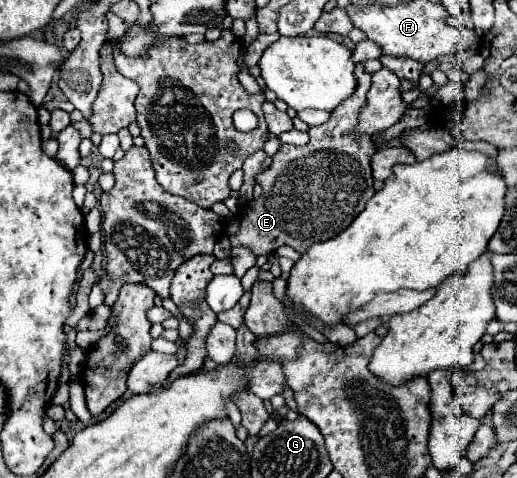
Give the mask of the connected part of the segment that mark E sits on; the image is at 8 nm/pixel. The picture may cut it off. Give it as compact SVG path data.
M361 63L355 67L357 87L351 97L347 97L329 117L327 123L309 127L309 143L303 147L295 145L281 145L281 149L273 155L273 163L257 175L257 183L263 189L263 195L251 203L247 203L241 215L241 229L231 235L231 245L245 245L255 255L271 255L277 247L289 245L299 253L305 253L313 243L327 241L347 229L347 225L363 211L365 203L373 197L373 177L371 177L371 157L375 155L377 147L373 137L355 137L347 129L357 125L357 119L367 103L367 93L371 87L371 75L363 71Z

